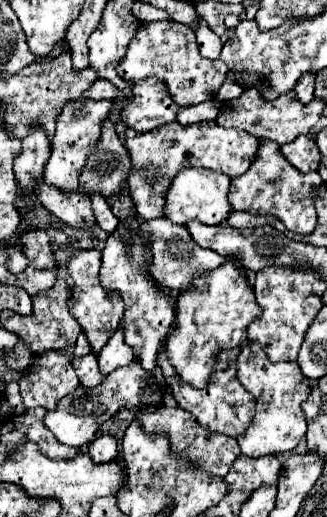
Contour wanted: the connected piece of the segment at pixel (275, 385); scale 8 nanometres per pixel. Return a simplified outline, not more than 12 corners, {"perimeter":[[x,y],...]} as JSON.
{"perimeter":[[258,344],[238,356],[256,416],[244,456],[292,452],[306,434],[310,388],[296,362],[270,362]]}

